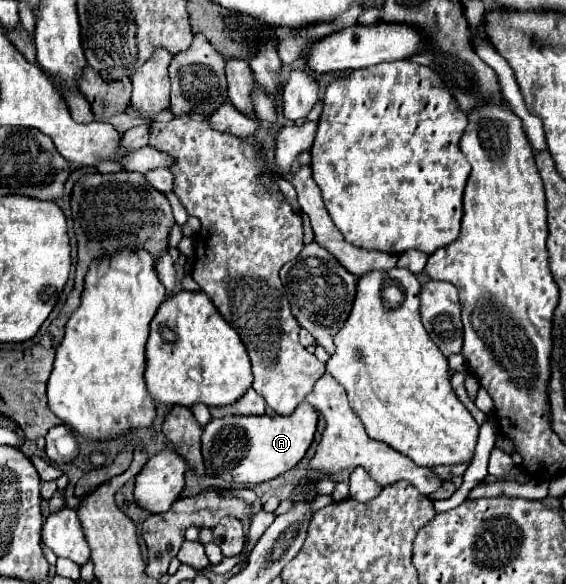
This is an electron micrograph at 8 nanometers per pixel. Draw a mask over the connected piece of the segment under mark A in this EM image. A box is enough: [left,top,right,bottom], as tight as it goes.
[202,402,318,484]

